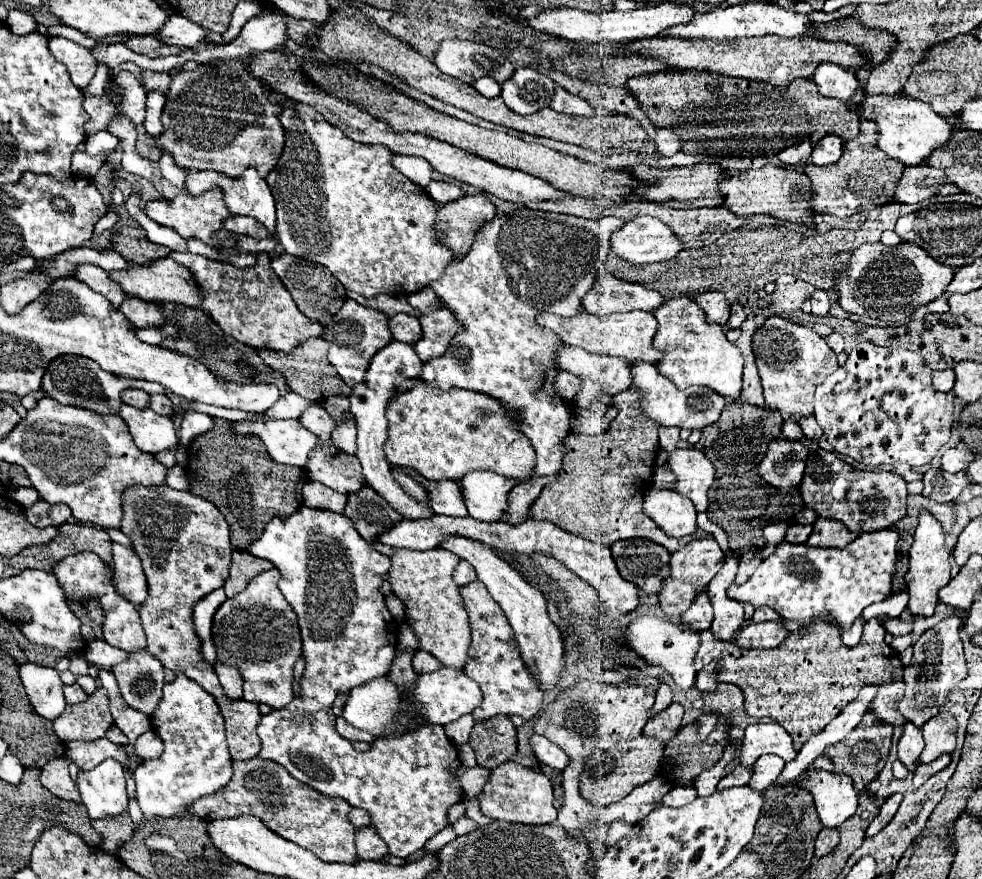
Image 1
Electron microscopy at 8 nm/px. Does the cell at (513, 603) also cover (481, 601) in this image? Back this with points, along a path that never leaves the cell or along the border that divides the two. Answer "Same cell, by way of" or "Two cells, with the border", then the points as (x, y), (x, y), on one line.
Two cells, with the border (478, 579), (483, 582), (493, 600), (503, 610), (514, 632), (523, 662), (531, 671), (531, 676), (536, 680)

